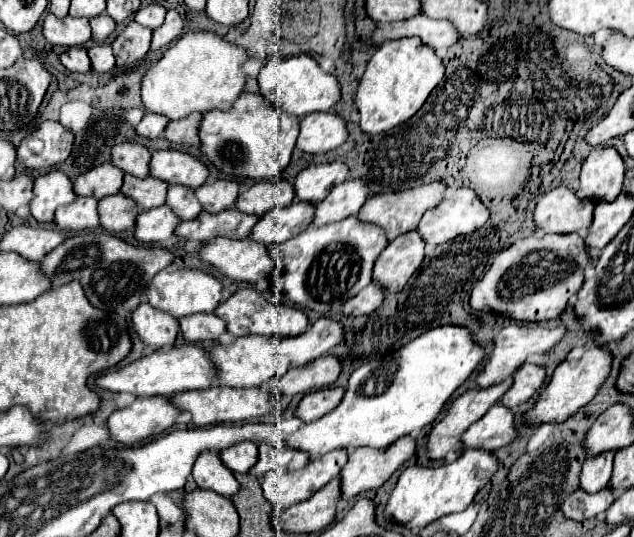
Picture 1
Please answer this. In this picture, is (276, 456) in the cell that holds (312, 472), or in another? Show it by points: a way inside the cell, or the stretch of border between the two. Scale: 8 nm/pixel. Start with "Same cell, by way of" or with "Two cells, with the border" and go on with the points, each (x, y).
Two cells, with the border (260, 480), (265, 476), (265, 473), (268, 472), (298, 471), (299, 469), (303, 469), (303, 467), (305, 467), (307, 463), (310, 463), (310, 461)

